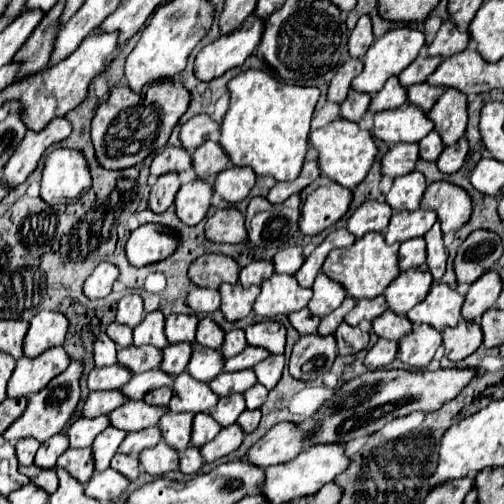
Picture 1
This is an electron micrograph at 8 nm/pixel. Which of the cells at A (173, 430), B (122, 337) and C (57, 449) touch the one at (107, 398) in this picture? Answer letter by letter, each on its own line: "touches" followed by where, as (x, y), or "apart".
A: apart
B: apart
C: apart

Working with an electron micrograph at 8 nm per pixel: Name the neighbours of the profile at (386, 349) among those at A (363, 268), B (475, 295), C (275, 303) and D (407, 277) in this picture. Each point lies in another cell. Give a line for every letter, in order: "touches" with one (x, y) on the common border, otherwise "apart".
A: apart
B: apart
C: apart
D: apart

